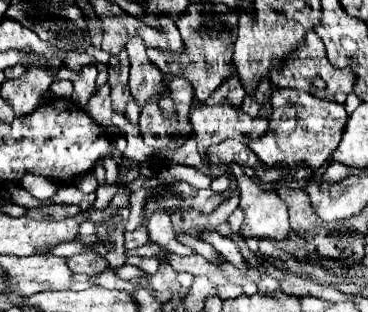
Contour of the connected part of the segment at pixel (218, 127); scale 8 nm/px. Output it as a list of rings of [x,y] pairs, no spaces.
[[[228,100],[224,104],[194,104],[190,106],[190,124],[194,128],[192,136],[198,142],[202,154],[206,154],[212,142],[222,142],[228,138],[244,140],[244,132],[264,132],[268,120],[262,116],[248,116],[242,108],[232,106]]]

